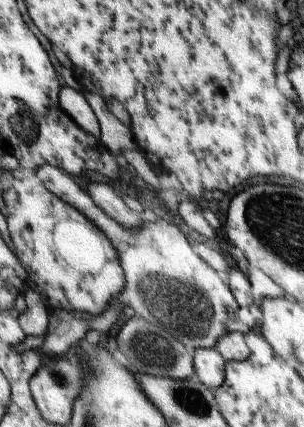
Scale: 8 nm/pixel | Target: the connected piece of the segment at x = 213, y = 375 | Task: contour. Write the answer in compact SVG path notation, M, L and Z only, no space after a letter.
M198 348L195 353L195 368L198 379L210 389L220 387L225 380L226 361L214 348Z

